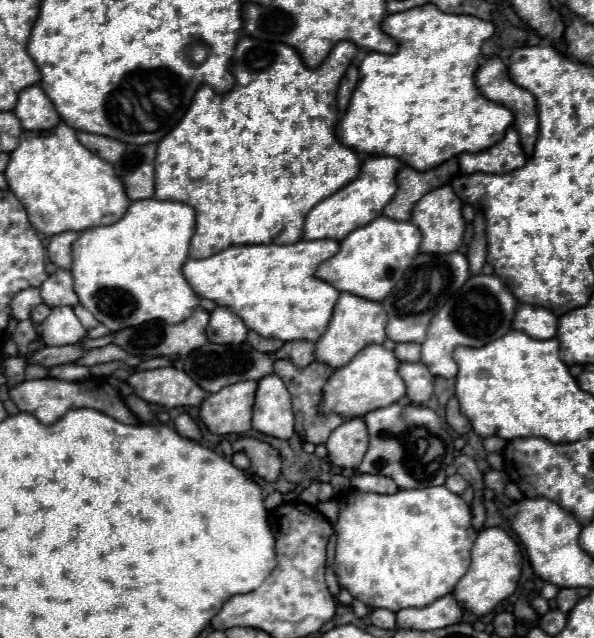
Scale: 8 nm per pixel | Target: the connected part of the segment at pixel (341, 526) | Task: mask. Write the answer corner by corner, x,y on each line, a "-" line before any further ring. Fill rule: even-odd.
430,486
420,490
398,490
396,494
372,494
348,490
338,496
340,516
334,524
336,530
336,556
334,572
338,584
362,600
370,608
386,608
398,612
402,608
422,608
434,600
450,594
456,582
470,566
470,548
476,532
470,524
470,506
452,494
446,486

